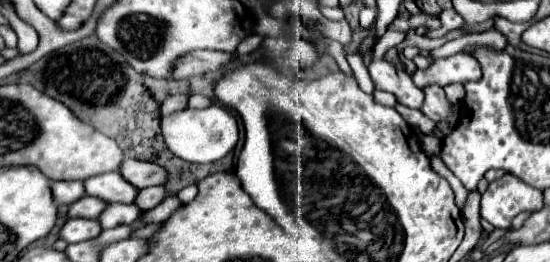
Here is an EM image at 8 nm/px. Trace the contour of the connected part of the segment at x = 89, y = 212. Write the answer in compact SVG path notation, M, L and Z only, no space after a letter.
M82 196L78 202L74 202L70 206L68 218L98 218L104 208L106 208L106 204L100 198Z

